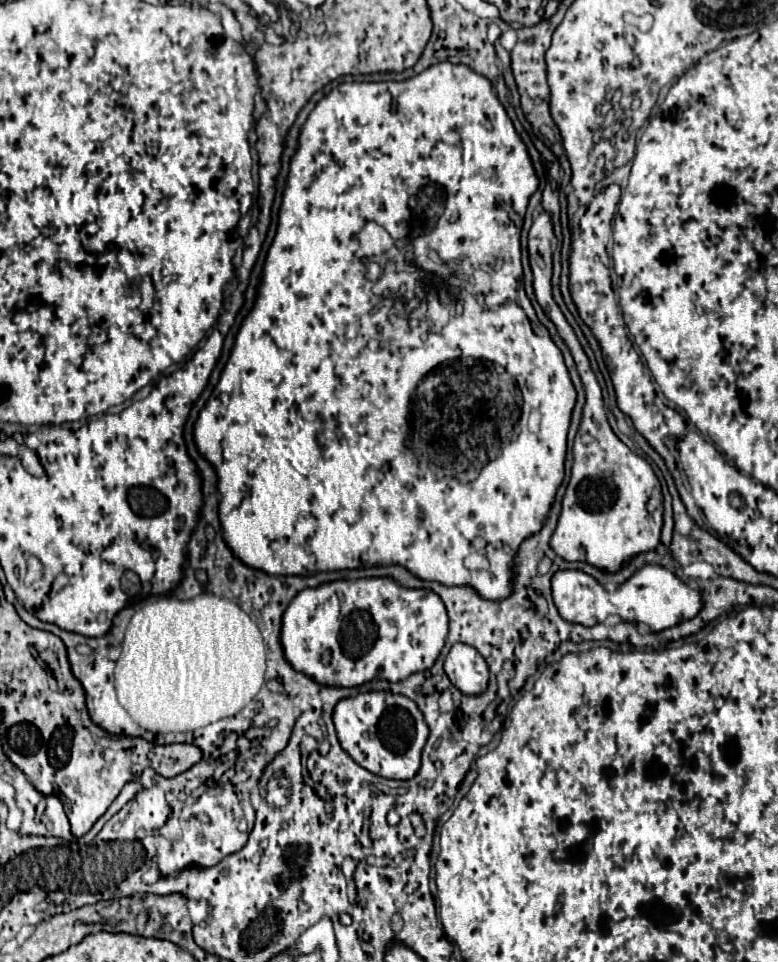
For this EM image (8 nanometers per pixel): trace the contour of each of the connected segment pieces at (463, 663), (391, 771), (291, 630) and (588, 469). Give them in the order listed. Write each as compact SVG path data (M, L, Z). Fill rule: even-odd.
M454 644L450 648L444 670L450 682L466 696L478 696L488 688L488 664L482 654L468 644Z
M392 692L358 694L340 700L334 708L334 724L342 748L368 772L390 780L412 780L418 774L430 728L414 700Z
M362 578L362 580L354 580L354 582L348 582L348 580L340 580L340 582L330 582L330 584L322 584L318 588L306 588L304 592L300 592L292 604L288 606L288 610L284 612L284 618L282 618L282 632L280 632L280 642L282 642L282 648L284 648L284 656L286 660L290 662L290 666L312 678L314 682L318 682L320 686L328 686L328 688L354 688L354 686L362 686L364 682L368 680L388 680L388 682L402 682L406 680L408 676L412 676L414 672L422 672L422 670L428 670L434 666L442 646L444 646L444 640L446 640L446 634L448 634L448 616L446 616L446 608L442 606L442 600L432 592L432 590L410 590L410 588L404 588L388 578Z
M542 212L534 220L528 234L528 250L532 256L530 266L534 272L536 300L544 308L548 318L556 324L562 340L572 352L572 358L576 362L578 374L586 390L586 406L584 406L584 418L582 418L580 430L574 440L574 466L572 466L570 484L562 498L562 514L552 534L550 546L560 558L568 562L584 560L604 572L618 572L632 558L636 558L638 554L650 552L660 544L664 508L648 506L648 502L654 496L654 490L660 488L660 482L652 466L644 458L630 452L630 448L618 440L618 436L612 432L606 420L600 384L590 368L588 356L584 354L572 326L566 322L562 310L552 298L552 248L550 248L552 240L554 240L552 218L548 212Z

